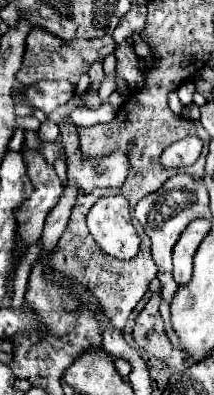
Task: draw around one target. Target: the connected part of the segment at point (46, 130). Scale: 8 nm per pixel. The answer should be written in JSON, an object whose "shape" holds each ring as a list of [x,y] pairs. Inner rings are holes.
{"shape":[[[43,121],[41,125],[39,125],[39,129],[37,129],[37,135],[39,135],[39,139],[41,141],[57,141],[61,135],[59,135],[59,127],[57,127],[57,123],[53,123],[53,121]]]}

